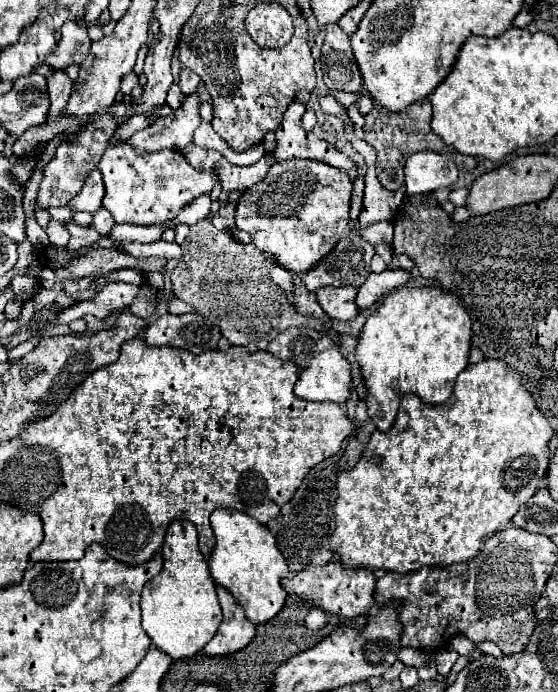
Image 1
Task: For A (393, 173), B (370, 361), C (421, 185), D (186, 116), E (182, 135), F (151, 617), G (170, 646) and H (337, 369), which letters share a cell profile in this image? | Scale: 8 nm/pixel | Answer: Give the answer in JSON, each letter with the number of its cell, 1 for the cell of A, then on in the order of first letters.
{"A":1,"B":2,"C":3,"D":4,"E":4,"F":5,"G":5,"H":6}

